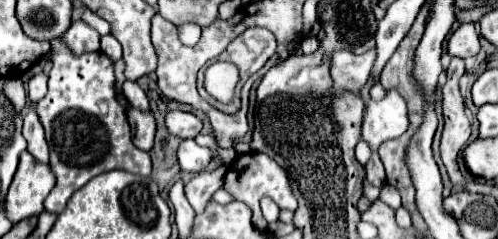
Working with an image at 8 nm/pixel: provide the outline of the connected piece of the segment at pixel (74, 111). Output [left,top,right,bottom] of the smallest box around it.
[36,37,152,215]

